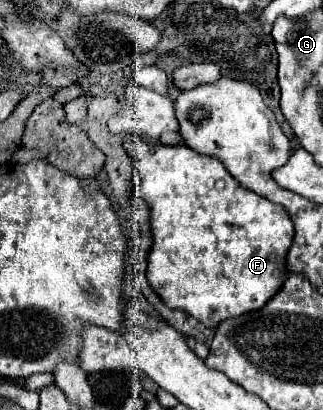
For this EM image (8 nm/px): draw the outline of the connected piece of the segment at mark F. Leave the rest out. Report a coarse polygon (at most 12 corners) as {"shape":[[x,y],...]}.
{"shape":[[129,138],[147,278],[207,328],[261,310],[293,222],[189,146]]}

